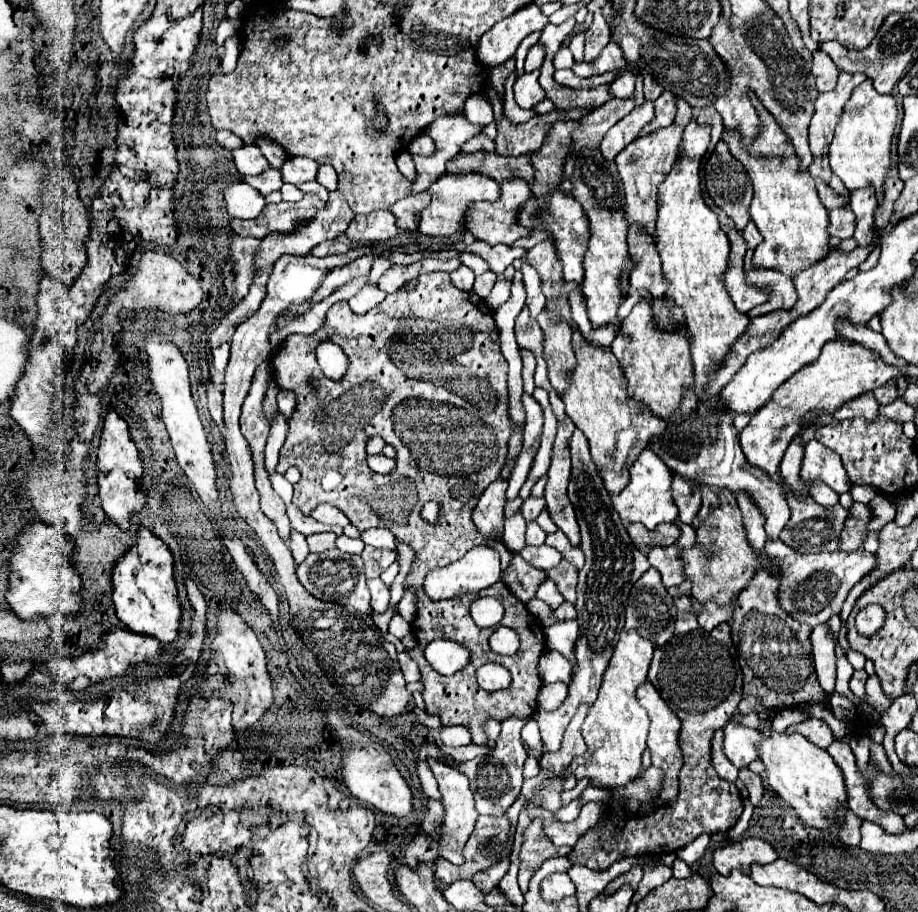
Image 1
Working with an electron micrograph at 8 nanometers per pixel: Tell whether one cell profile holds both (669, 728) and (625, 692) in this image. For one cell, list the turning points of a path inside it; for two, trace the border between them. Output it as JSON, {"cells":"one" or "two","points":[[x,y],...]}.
{"cells":"two","points":[[647,750],[646,741],[650,726],[649,715],[646,713],[645,708],[637,702],[635,692],[641,684],[648,681]]}

